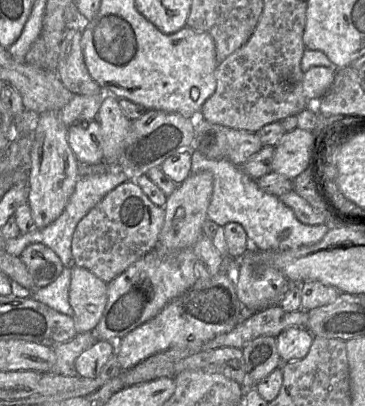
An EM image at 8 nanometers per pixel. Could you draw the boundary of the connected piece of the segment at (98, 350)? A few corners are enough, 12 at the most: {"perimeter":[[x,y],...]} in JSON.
{"perimeter":[[97,340],[74,362],[81,378],[97,378],[115,354],[114,342]]}

